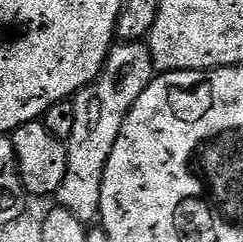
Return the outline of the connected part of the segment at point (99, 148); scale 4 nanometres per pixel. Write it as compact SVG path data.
M125 39L109 50L105 66L92 85L85 86L72 98L75 131L71 131L67 142L67 175L63 175L55 201L60 208L71 211L75 219L93 223L100 218L103 171L107 171L107 159L111 159L115 139L119 139L119 131L123 131L131 107L135 107L139 95L147 91L154 76L153 56L149 53L148 44Z

